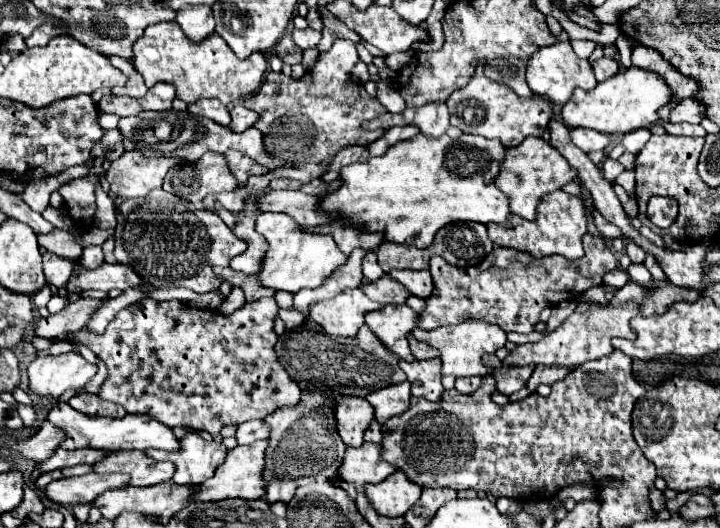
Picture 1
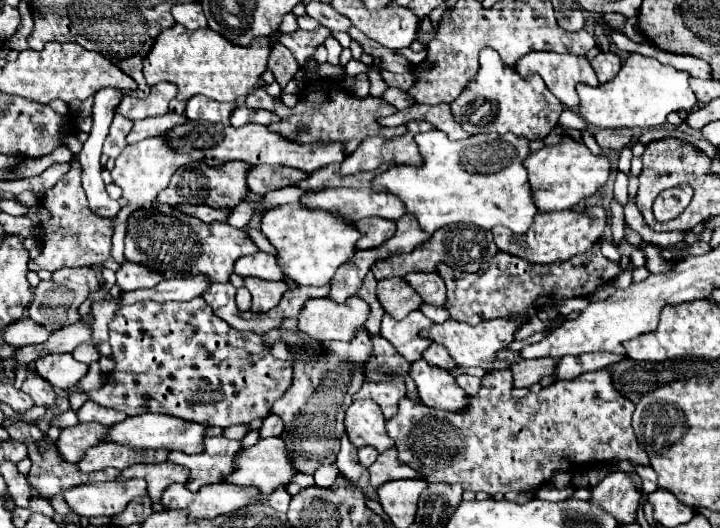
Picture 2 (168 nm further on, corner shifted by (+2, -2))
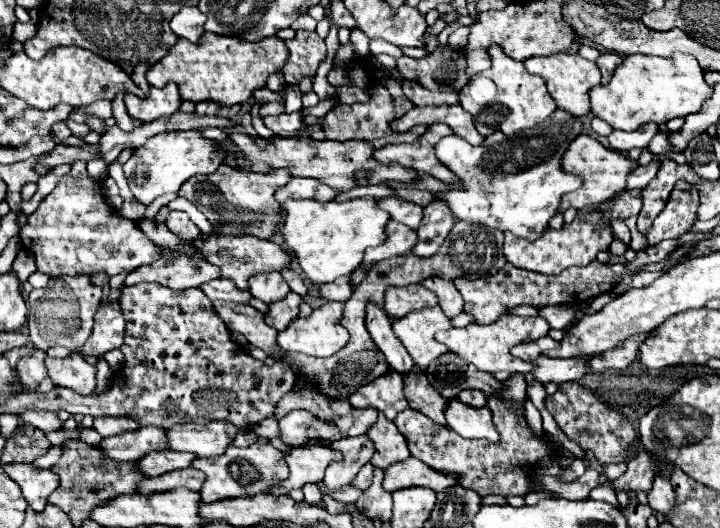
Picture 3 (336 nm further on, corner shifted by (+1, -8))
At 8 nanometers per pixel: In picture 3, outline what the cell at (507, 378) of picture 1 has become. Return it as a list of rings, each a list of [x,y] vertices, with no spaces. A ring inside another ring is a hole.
[[[538,358],[534,362],[534,376],[540,382],[570,382],[578,380],[584,374],[588,374],[588,362],[590,358],[568,358],[568,360],[556,360],[556,358]]]

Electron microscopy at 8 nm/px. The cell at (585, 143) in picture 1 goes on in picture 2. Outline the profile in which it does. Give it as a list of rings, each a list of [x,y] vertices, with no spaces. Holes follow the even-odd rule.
[[[617,128],[617,130],[597,130],[595,140],[605,150],[623,150],[631,140],[633,132],[629,128]]]

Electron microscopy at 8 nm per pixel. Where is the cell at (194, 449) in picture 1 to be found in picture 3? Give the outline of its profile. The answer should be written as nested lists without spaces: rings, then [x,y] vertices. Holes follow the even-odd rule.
[[[252,444],[248,448],[236,448],[228,446],[226,454],[220,458],[196,458],[192,462],[192,468],[202,470],[208,478],[200,490],[202,500],[206,504],[228,500],[228,498],[242,498],[242,496],[256,496],[256,494],[268,494],[268,490],[276,484],[288,478],[288,466],[284,462],[284,454],[276,450],[270,444]],[[232,464],[236,464],[236,476],[232,472]]]

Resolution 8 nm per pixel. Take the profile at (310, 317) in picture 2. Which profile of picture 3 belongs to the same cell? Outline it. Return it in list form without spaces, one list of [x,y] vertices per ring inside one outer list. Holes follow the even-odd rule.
[[[326,302],[308,318],[298,318],[292,326],[278,332],[278,346],[286,352],[332,356],[348,342],[348,330],[340,326],[340,318],[342,302]]]

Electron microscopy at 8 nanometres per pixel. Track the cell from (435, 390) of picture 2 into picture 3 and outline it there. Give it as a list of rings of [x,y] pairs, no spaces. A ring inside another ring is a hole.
[[[458,398],[450,400],[446,410],[446,420],[452,430],[456,430],[462,438],[470,440],[488,440],[500,442],[500,434],[492,424],[492,412],[484,408],[470,408],[462,404]]]

